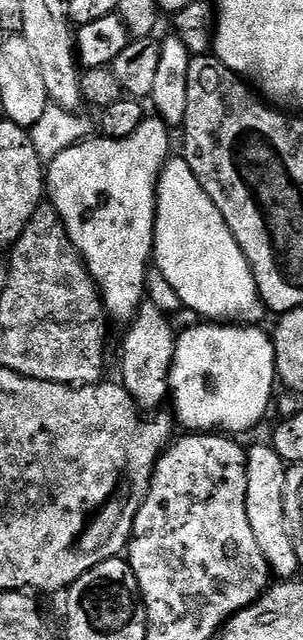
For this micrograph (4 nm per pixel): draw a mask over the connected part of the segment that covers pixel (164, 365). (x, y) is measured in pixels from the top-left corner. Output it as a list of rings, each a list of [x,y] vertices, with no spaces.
[[[143,300],[141,307],[136,311],[133,321],[129,322],[128,329],[130,329],[130,334],[127,335],[126,339],[122,343],[122,377],[120,377],[120,383],[128,391],[128,395],[132,395],[132,399],[140,407],[147,407],[146,405],[158,405],[154,407],[162,407],[167,404],[170,395],[170,372],[172,371],[172,363],[174,362],[174,352],[176,351],[176,329],[170,326],[172,323],[171,318],[167,316],[164,311],[160,311],[156,304],[149,300]]]

